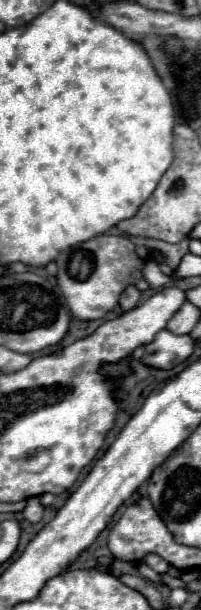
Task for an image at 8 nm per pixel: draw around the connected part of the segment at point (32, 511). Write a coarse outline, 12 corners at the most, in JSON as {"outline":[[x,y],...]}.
{"outline":[[30,498],[22,516],[28,522],[40,522],[44,506]]}

